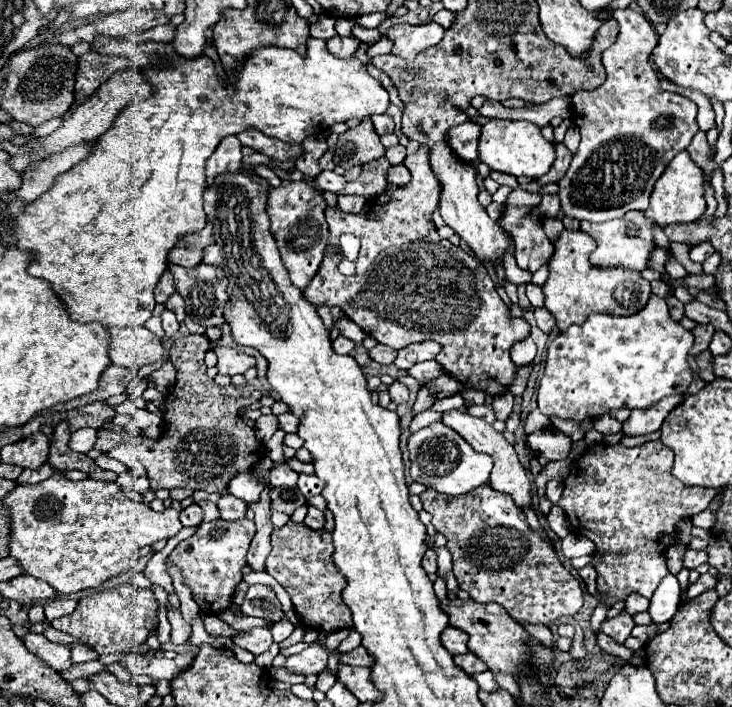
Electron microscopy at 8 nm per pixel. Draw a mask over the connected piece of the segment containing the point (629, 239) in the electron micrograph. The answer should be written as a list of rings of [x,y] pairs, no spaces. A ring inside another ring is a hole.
[[[628,212],[626,216],[622,216],[618,220],[608,220],[602,224],[582,222],[582,230],[596,240],[596,250],[590,254],[590,262],[594,266],[602,266],[602,268],[626,266],[626,268],[638,270],[638,272],[646,270],[650,252],[656,246],[654,236],[652,236],[652,226],[654,226],[654,222],[648,220],[644,216],[644,212]]]

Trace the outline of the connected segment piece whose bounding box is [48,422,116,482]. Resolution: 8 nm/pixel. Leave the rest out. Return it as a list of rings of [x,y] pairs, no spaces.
[[[58,422],[54,426],[52,444],[50,444],[50,456],[48,456],[50,466],[54,466],[58,470],[80,470],[80,472],[88,474],[94,480],[114,482],[116,480],[114,472],[106,472],[106,470],[98,468],[92,458],[88,458],[86,454],[72,452],[68,448],[68,438],[70,438],[68,434],[70,434],[70,426],[66,422]]]

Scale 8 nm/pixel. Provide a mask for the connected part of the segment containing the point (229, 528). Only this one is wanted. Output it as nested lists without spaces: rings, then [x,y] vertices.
[[[248,518],[236,522],[224,522],[224,520],[202,522],[188,540],[182,540],[172,550],[168,560],[172,560],[182,568],[182,574],[186,578],[186,584],[192,588],[196,604],[206,614],[218,614],[230,606],[232,592],[242,580],[240,570],[246,566],[246,552],[250,540],[254,538],[254,532],[256,526]]]

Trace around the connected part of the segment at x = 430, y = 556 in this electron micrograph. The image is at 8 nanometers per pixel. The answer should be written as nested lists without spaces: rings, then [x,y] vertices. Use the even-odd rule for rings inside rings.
[[[428,550],[428,552],[424,554],[422,568],[424,568],[424,570],[430,574],[430,576],[436,576],[436,572],[438,572],[438,564],[436,564],[436,552]]]

